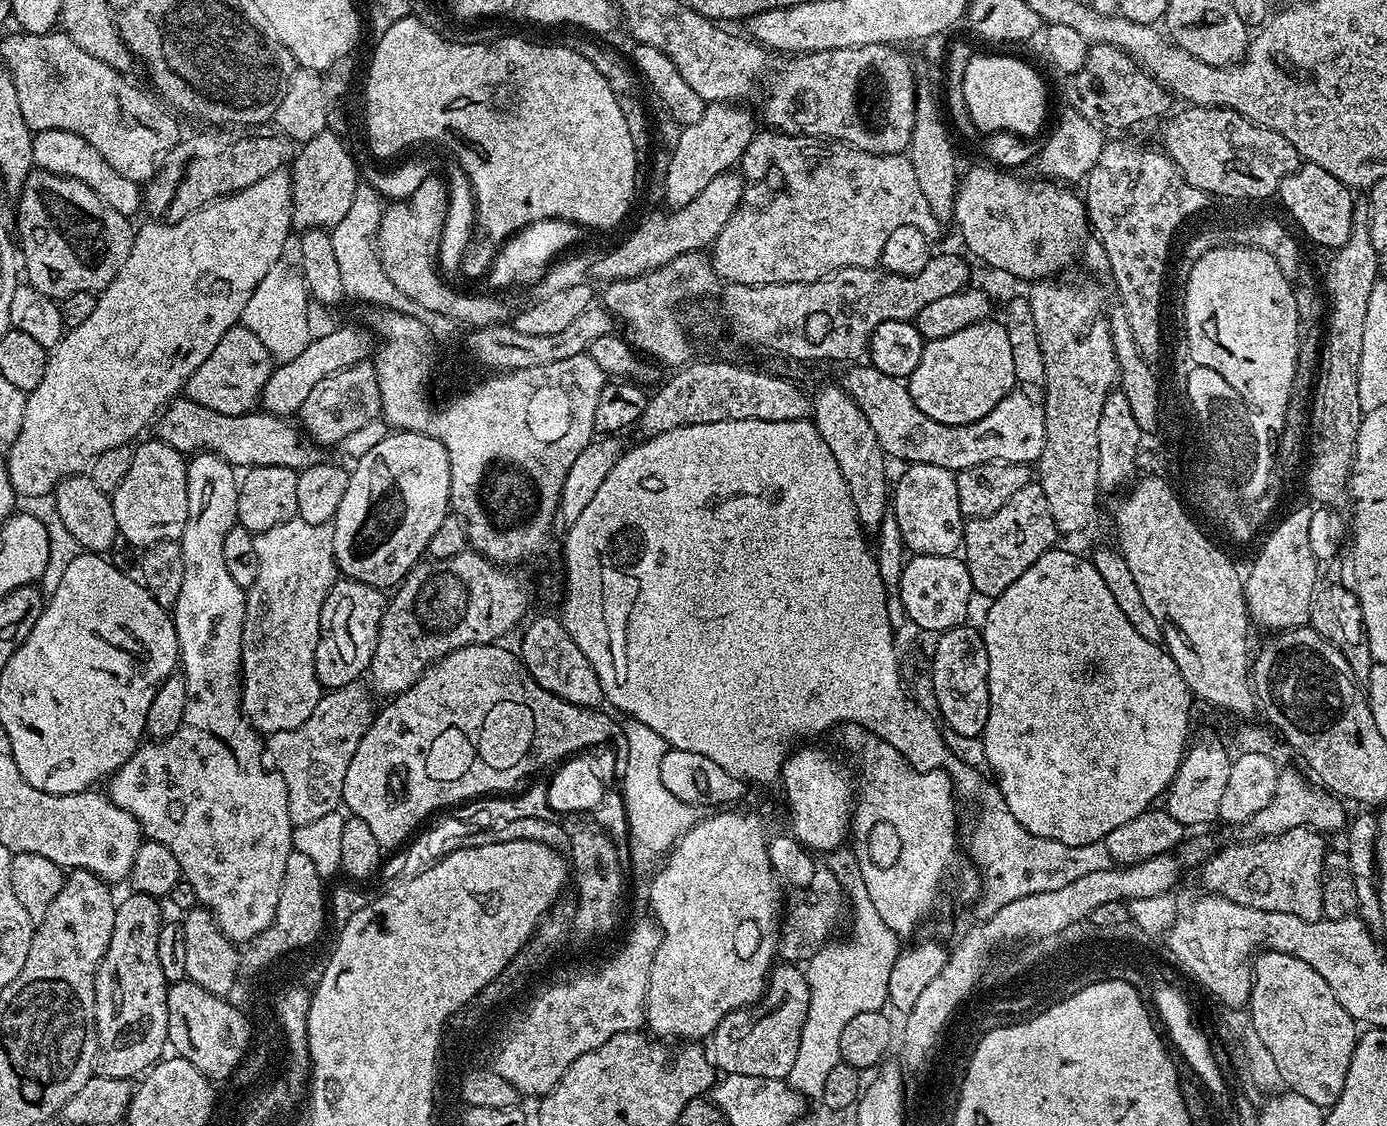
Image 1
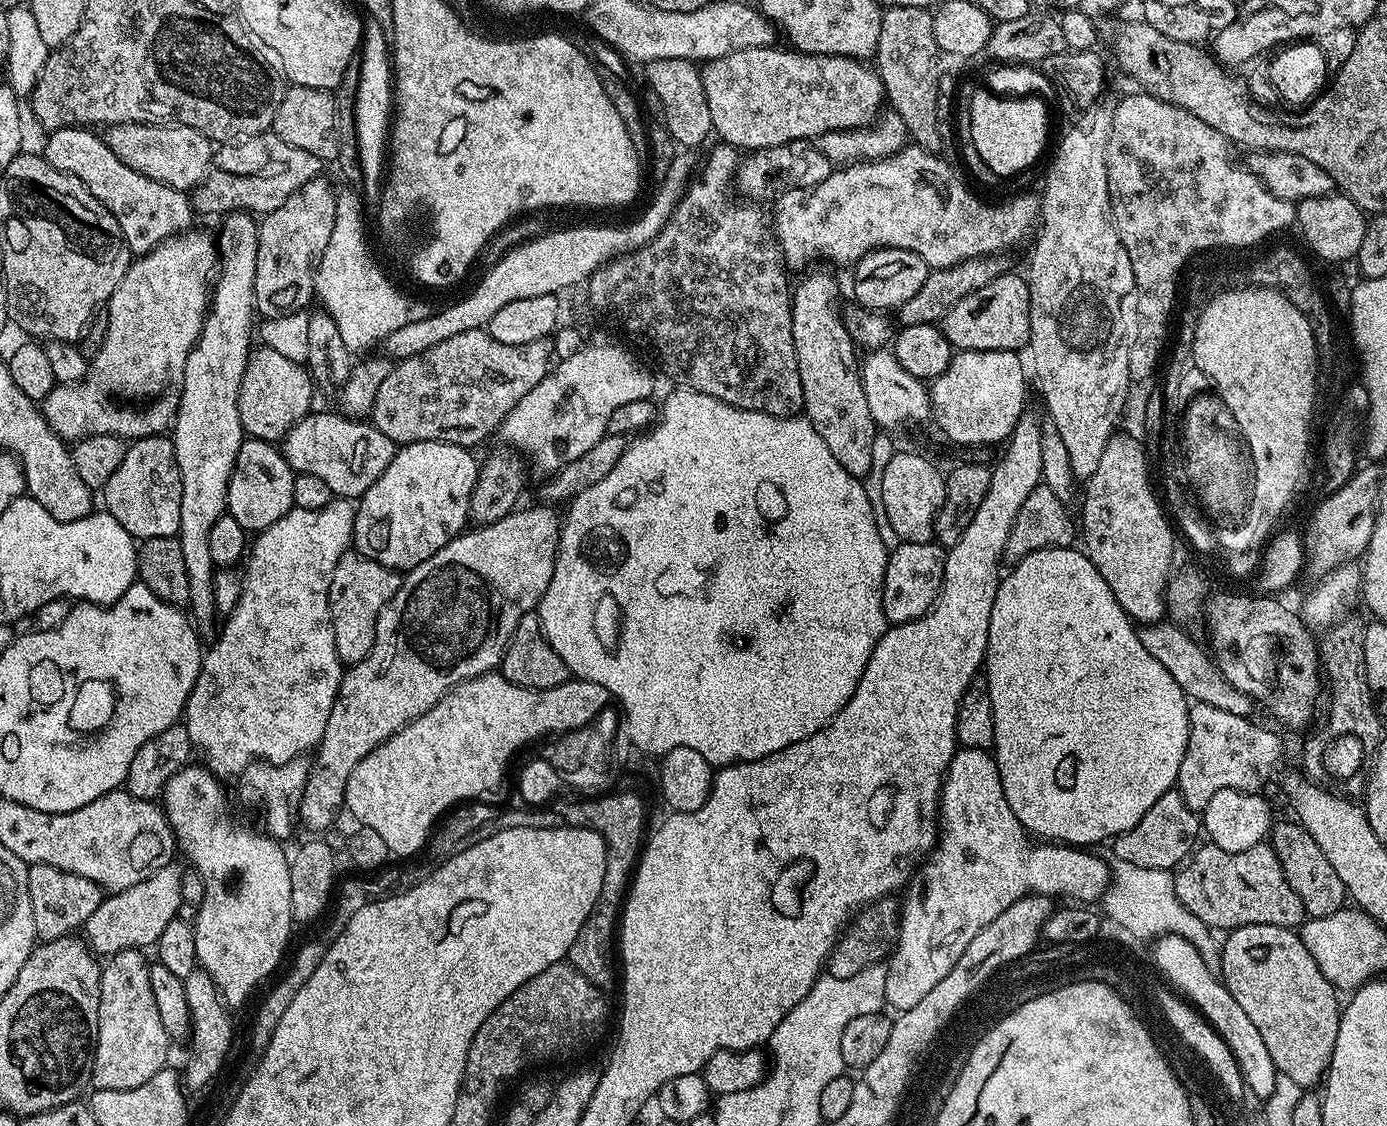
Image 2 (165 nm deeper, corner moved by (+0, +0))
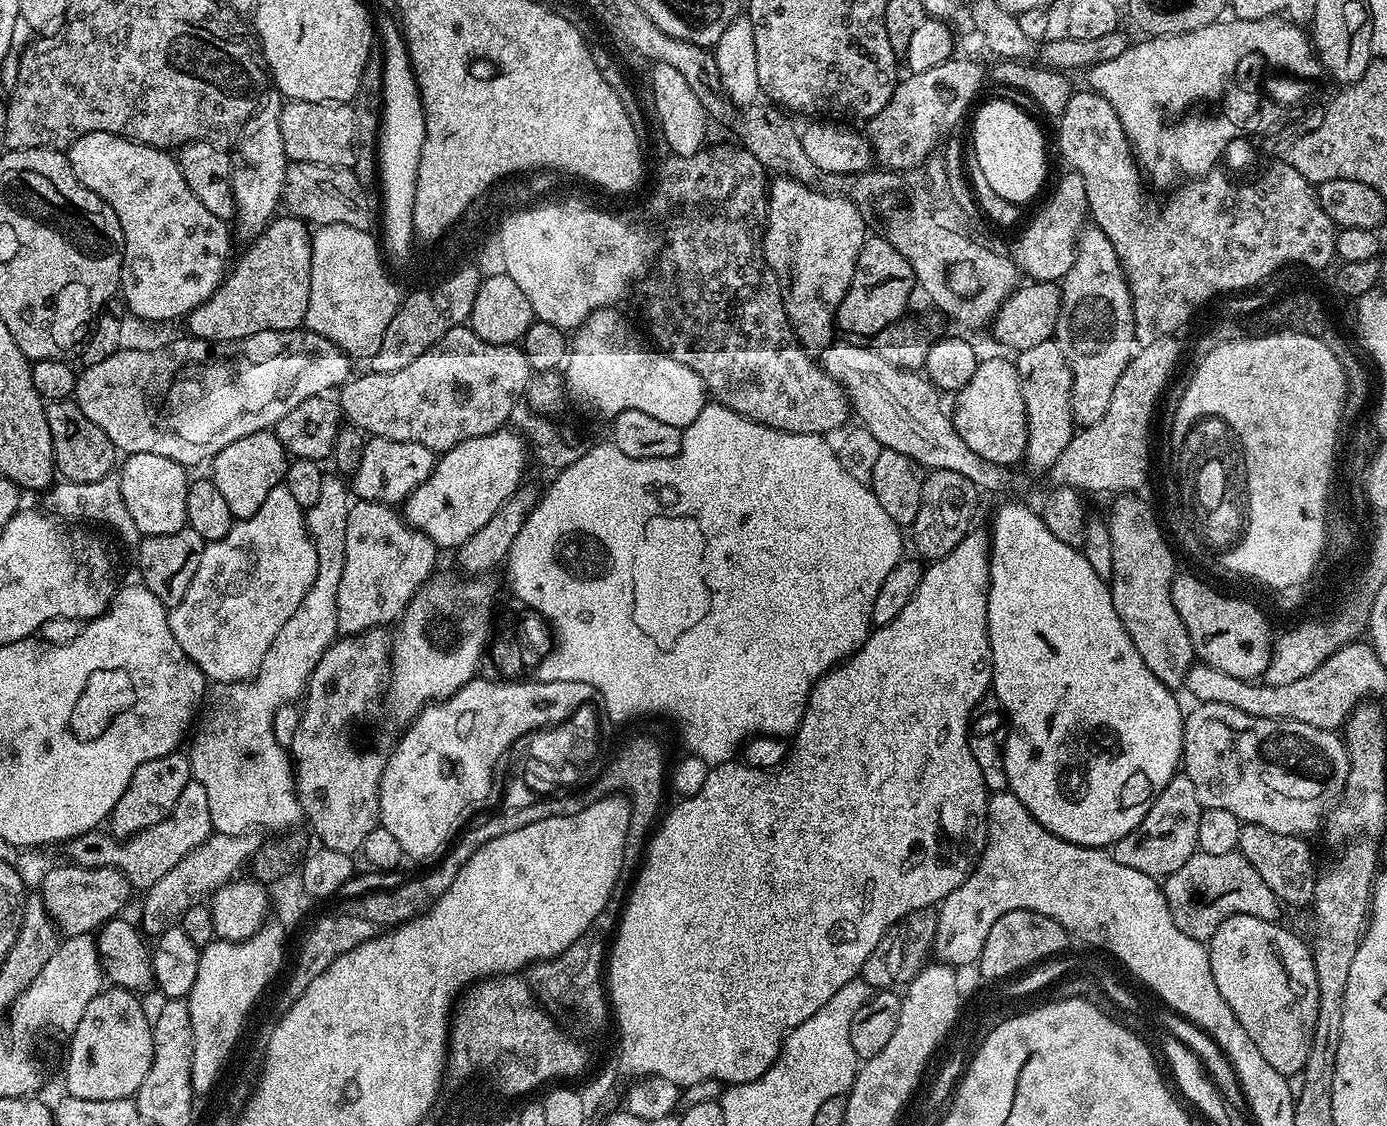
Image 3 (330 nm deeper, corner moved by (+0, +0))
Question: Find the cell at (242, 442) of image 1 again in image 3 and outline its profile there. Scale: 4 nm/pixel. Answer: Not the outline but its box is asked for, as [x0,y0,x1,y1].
[351,436,437,506]

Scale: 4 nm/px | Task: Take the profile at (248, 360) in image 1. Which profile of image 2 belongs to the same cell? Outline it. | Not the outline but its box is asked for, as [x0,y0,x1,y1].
[238,347,313,441]

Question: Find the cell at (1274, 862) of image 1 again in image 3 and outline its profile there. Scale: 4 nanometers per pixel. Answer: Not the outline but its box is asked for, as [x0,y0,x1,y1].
[1163,851,1282,942]

